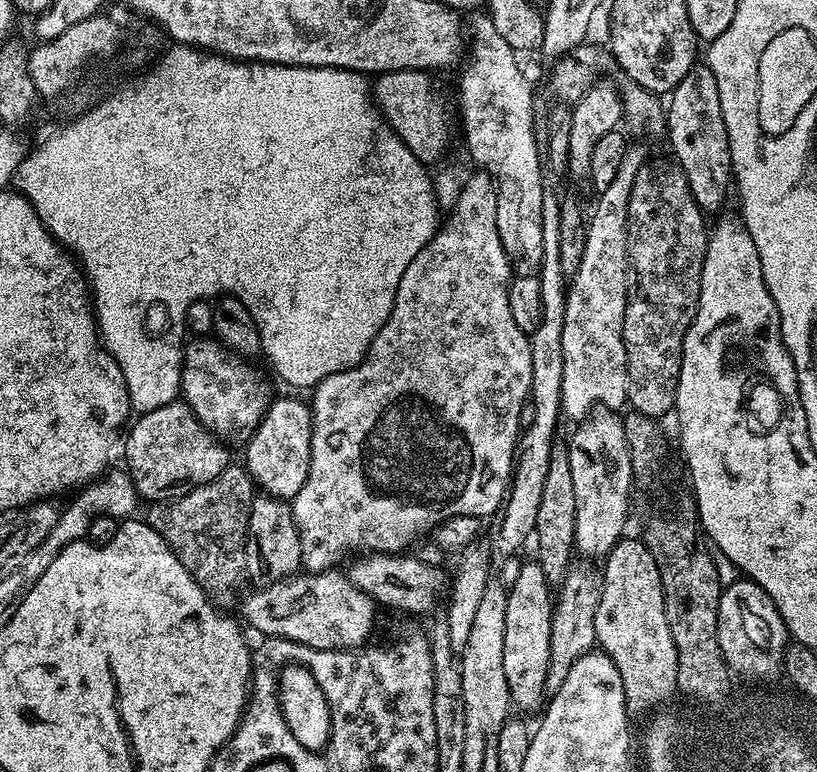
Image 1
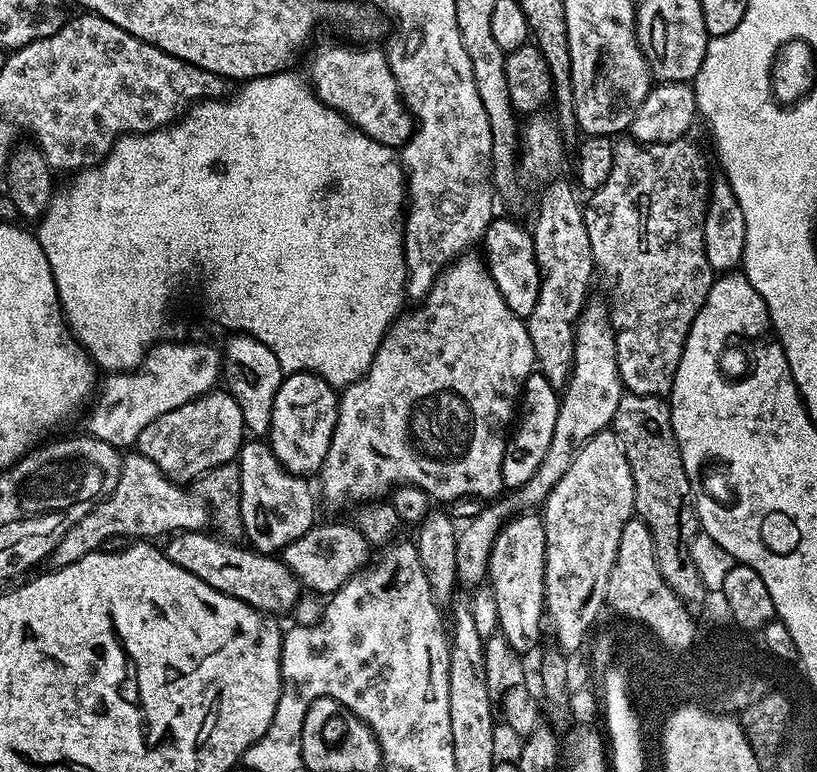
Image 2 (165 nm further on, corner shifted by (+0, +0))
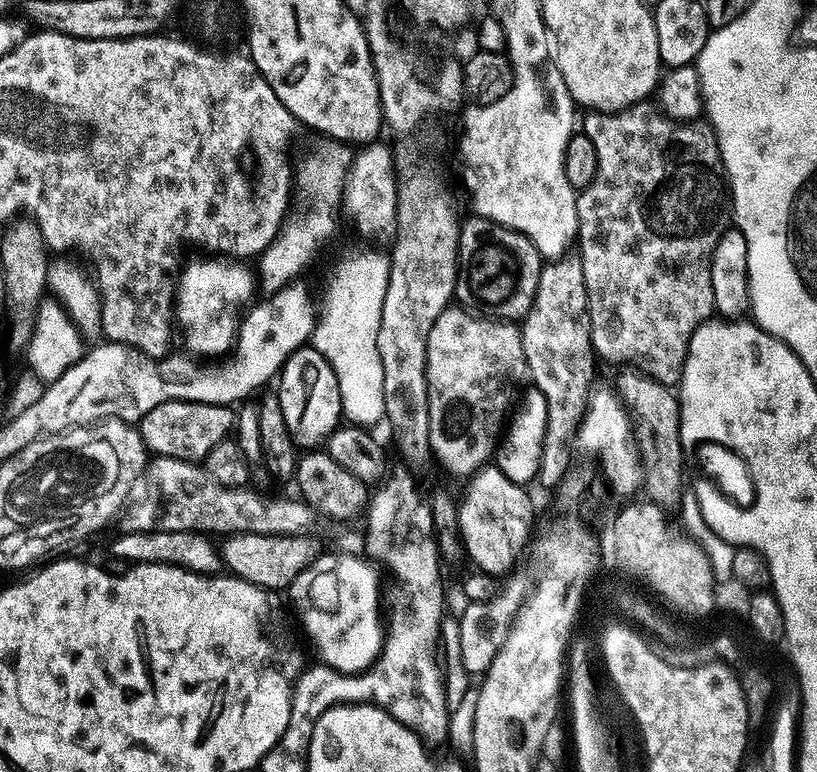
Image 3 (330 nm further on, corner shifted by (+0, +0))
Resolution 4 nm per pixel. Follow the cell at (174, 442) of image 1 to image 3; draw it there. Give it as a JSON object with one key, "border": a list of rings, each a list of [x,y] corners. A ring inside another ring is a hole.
{"border":[[[171,400],[162,406],[154,406],[138,422],[138,431],[149,453],[169,456],[175,460],[203,462],[206,454],[218,446],[218,442],[229,439],[234,428],[234,412],[222,404],[199,404],[189,400]]]}

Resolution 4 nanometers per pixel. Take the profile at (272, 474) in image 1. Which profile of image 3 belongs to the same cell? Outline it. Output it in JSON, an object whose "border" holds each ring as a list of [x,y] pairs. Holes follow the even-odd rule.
{"border":[[[314,346],[298,349],[285,362],[278,373],[280,392],[278,399],[282,406],[282,418],[286,418],[286,430],[293,443],[300,450],[316,450],[341,427],[344,411],[342,394],[338,390],[338,378],[330,370],[330,362],[318,354]]]}

